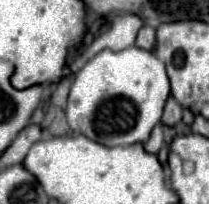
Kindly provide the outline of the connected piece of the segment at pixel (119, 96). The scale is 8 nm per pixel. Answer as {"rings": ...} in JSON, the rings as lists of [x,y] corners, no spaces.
{"rings":[[[136,45],[122,51],[100,51],[72,81],[66,117],[74,135],[84,135],[108,147],[146,143],[150,131],[160,123],[164,103],[170,95],[166,67],[154,51]]]}

